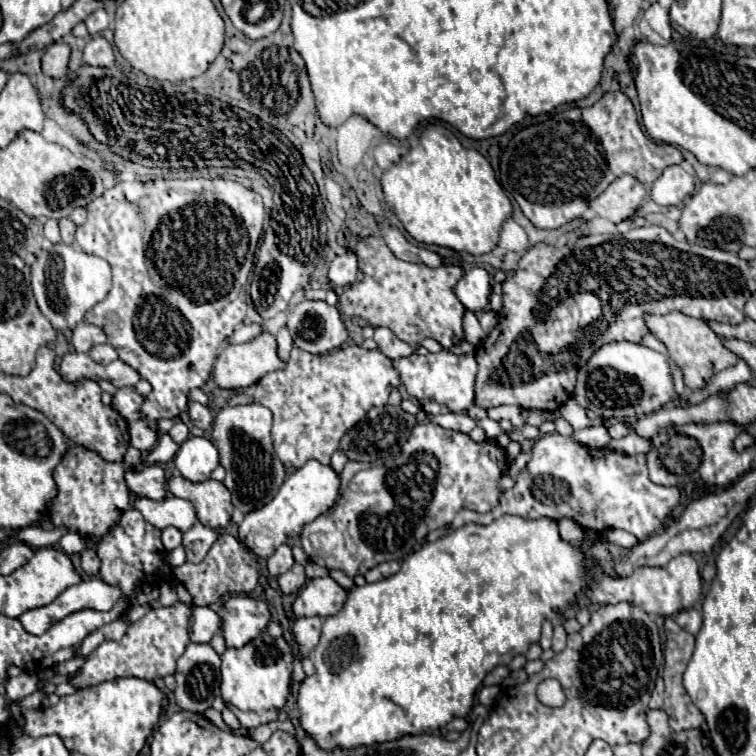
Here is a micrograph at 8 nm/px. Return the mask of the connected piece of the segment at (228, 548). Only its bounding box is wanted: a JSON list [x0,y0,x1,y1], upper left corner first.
[176,534,258,606]

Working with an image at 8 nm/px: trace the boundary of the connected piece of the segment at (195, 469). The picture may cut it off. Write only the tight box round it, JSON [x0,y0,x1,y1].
[174,436,220,482]

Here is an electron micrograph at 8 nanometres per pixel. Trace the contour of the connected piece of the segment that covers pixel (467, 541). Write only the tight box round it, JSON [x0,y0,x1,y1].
[298,516,702,750]

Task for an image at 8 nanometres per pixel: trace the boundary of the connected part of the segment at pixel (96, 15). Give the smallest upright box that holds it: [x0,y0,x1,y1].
[86,10,108,36]

